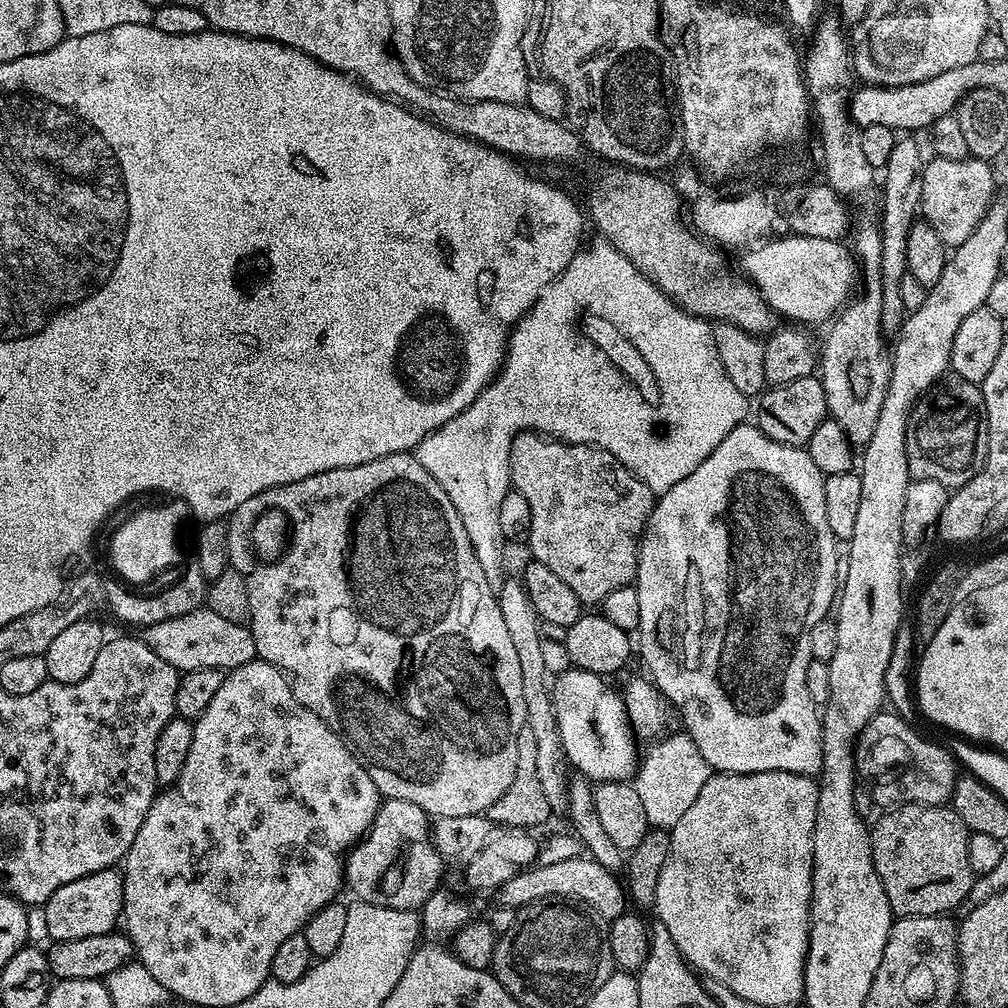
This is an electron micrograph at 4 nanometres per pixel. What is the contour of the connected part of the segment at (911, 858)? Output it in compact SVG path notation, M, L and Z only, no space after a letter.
M904 802L899 806L885 811L884 817L877 822L876 828L871 829L872 837L872 857L874 858L874 870L878 870L878 878L882 882L882 886L886 890L886 898L890 902L893 913L897 917L901 916L943 916L945 914L955 913L955 908L967 901L970 890L972 889L972 881L974 873L970 866L970 854L966 854L966 846L968 845L969 830L962 822L962 818L958 818L958 814L952 811L948 806L937 806L935 804L917 804L915 802Z

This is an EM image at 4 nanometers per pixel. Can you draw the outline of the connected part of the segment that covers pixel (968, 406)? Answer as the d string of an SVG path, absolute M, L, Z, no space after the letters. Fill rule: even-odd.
M949 375L931 389L930 395L920 397L906 430L906 458L912 480L933 480L950 490L958 489L982 470L987 449L988 427L981 385Z

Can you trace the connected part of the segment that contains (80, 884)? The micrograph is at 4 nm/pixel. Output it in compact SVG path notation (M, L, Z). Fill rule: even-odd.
M116 868L98 870L94 874L86 874L86 878L74 878L74 882L66 882L52 897L43 904L46 914L49 937L53 941L73 940L74 938L91 938L93 934L106 934L113 931L121 923L124 911L124 877Z

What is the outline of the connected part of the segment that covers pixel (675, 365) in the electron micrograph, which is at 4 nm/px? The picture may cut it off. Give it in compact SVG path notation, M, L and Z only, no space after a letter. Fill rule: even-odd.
M596 238L593 244L585 243L580 251L577 252L576 257L570 262L570 266L566 266L564 273L553 284L547 284L542 290L542 294L534 302L534 306L528 310L525 316L520 317L516 321L516 326L512 329L512 335L508 337L508 351L504 353L504 362L500 366L500 371L496 379L487 388L482 390L482 394L478 398L474 398L471 406L466 410L462 410L462 414L450 418L450 422L446 422L438 430L431 432L426 438L422 438L422 442L417 444L414 449L416 461L426 469L426 474L430 474L430 478L434 478L434 482L438 482L438 486L442 486L442 490L446 490L450 502L454 502L454 510L458 510L458 514L462 518L462 526L466 526L466 538L470 538L470 546L474 546L474 554L478 558L478 562L485 566L491 566L491 564L500 564L504 560L502 548L504 544L506 545L506 537L502 534L502 526L498 526L498 506L502 506L502 498L506 498L506 494L512 488L510 446L519 432L538 432L541 436L546 436L554 440L562 440L565 444L592 444L595 448L606 450L610 454L614 454L614 458L618 458L618 462L622 462L622 466L626 466L626 470L633 472L654 494L670 490L670 486L675 486L677 482L682 482L682 478L686 478L686 474L694 474L694 470L698 470L698 466L702 466L702 462L706 462L706 458L710 458L710 454L714 454L718 442L722 442L722 438L726 438L726 434L730 434L730 430L734 430L740 424L745 423L750 416L749 397L744 396L742 390L738 390L738 386L734 386L734 382L730 382L730 378L726 378L726 366L722 366L722 358L718 358L718 346L714 346L714 334L712 330L713 325L709 321L701 320L698 316L692 316L685 308L677 306L653 280L648 279L647 276L639 272L611 242L603 238Z

